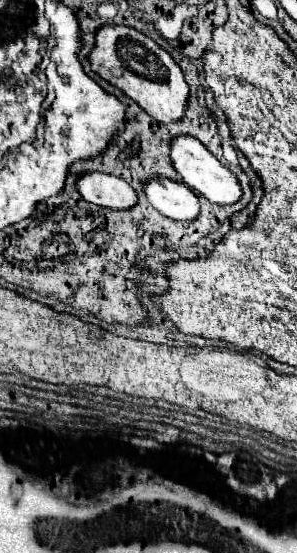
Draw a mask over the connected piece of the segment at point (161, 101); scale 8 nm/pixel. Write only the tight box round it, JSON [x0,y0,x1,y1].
[89,24,189,122]

